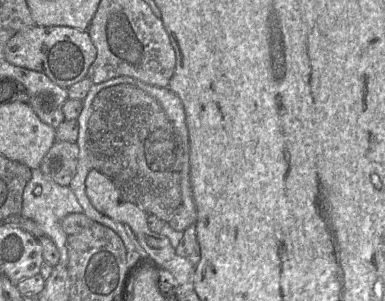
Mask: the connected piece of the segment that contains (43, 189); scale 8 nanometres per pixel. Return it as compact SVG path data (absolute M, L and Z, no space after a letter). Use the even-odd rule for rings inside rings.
M40 167L32 170L32 177L27 182L23 191L21 215L32 219L43 231L44 235L51 238L60 253L59 263L68 265L67 238L68 234L61 226L62 219L70 213L83 213L83 208L69 186L61 186L47 177Z

